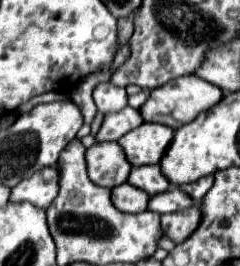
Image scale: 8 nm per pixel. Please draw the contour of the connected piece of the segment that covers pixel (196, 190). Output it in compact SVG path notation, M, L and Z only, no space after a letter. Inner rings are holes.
M204 176L204 178L200 178L200 180L192 182L192 184L182 184L180 188L198 204L202 200L202 196L206 196L206 192L212 188L212 182L214 182L212 176Z

